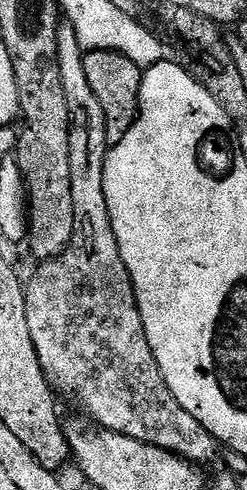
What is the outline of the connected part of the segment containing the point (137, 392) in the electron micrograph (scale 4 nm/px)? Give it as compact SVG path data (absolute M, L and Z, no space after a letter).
M63 21L59 24L57 33L57 69L61 73L61 93L65 97L65 109L67 110L67 121L69 125L69 185L73 193L73 237L65 249L55 259L48 259L40 262L39 267L31 275L31 280L25 283L25 315L29 321L29 334L33 339L33 346L37 351L37 357L40 359L41 369L47 378L48 385L51 386L60 396L62 394L71 403L76 403L89 418L92 424L98 425L102 430L121 433L125 437L133 437L142 443L157 445L166 451L172 451L175 455L180 455L190 463L208 465L221 452L220 444L215 442L215 438L173 397L169 385L165 385L165 377L161 377L161 369L157 365L157 357L153 357L153 349L149 349L149 337L145 337L145 325L141 321L141 313L137 309L137 297L133 289L133 281L129 277L129 269L125 269L125 261L121 261L121 249L117 249L117 237L113 233L113 221L109 217L109 205L105 201L105 161L109 150L109 140L107 138L107 126L105 125L105 115L101 113L101 105L97 101L93 88L89 86L89 81L85 77L85 61L83 60L85 52L83 46L77 41L77 33L71 28L70 23Z

